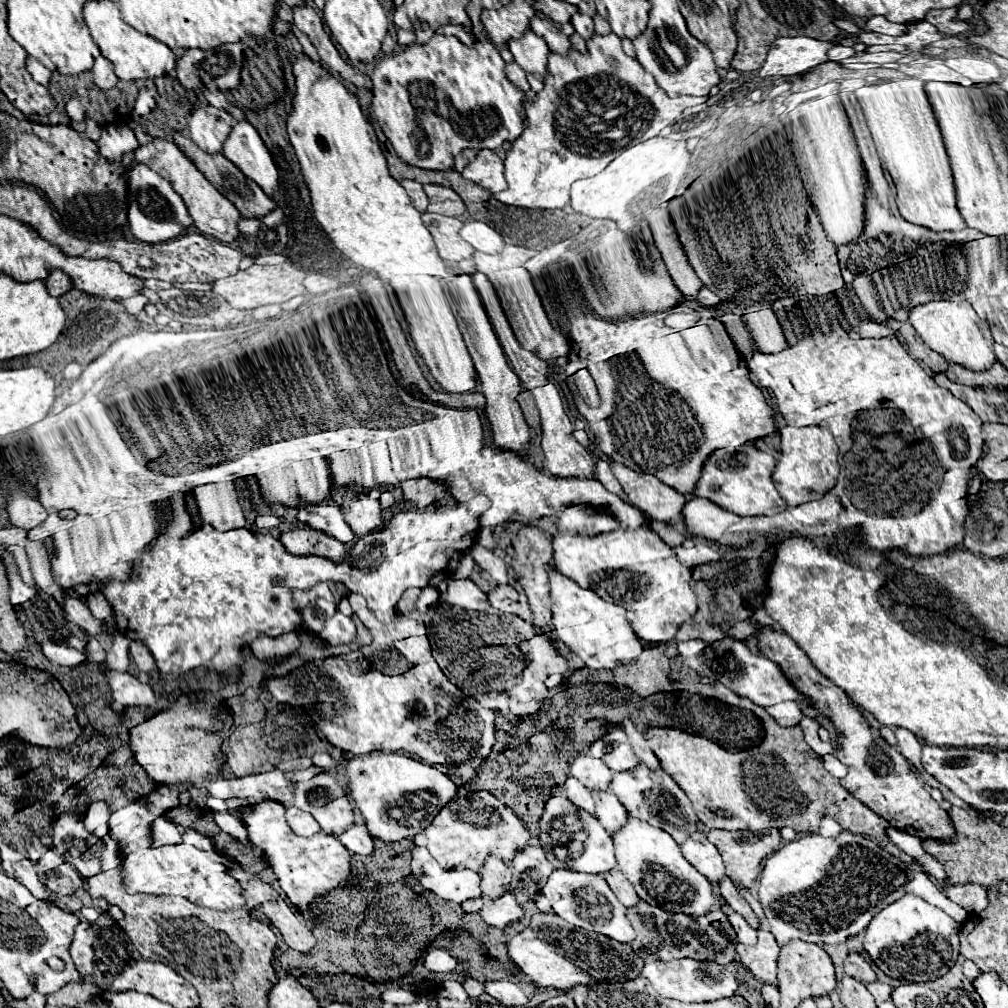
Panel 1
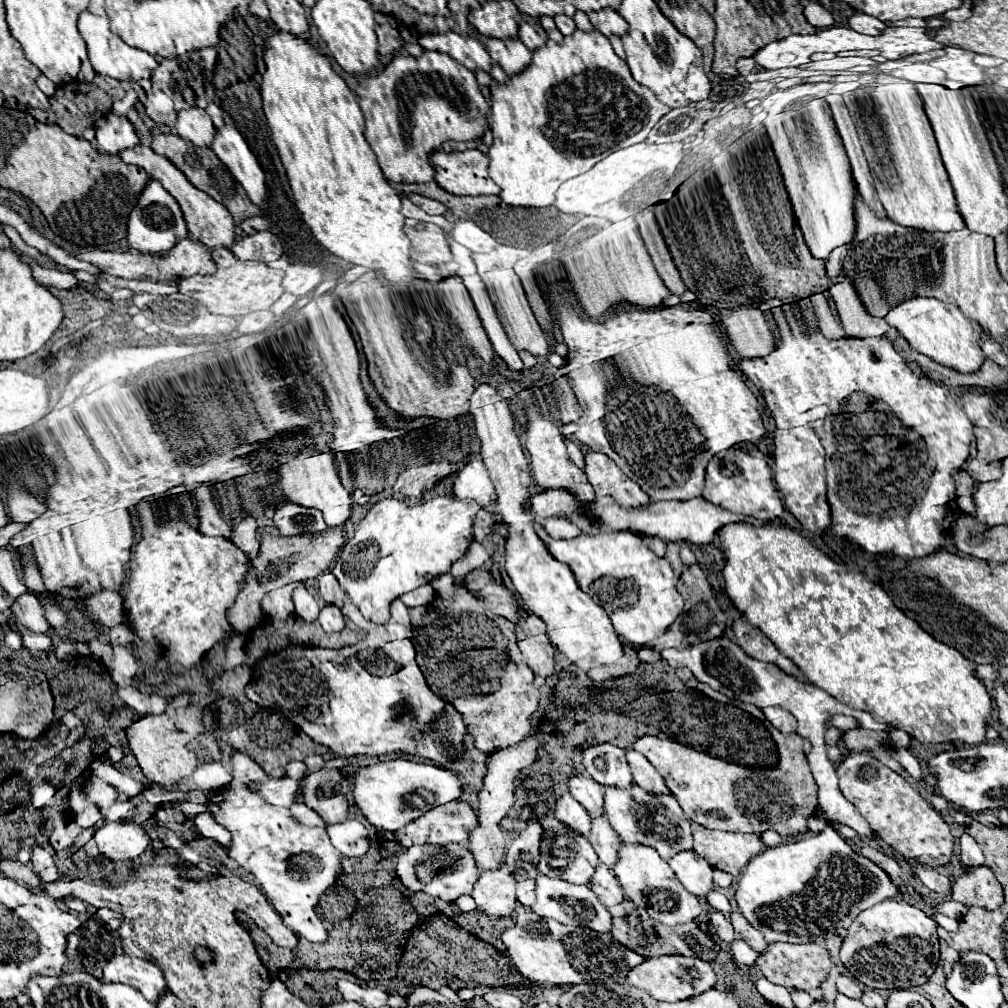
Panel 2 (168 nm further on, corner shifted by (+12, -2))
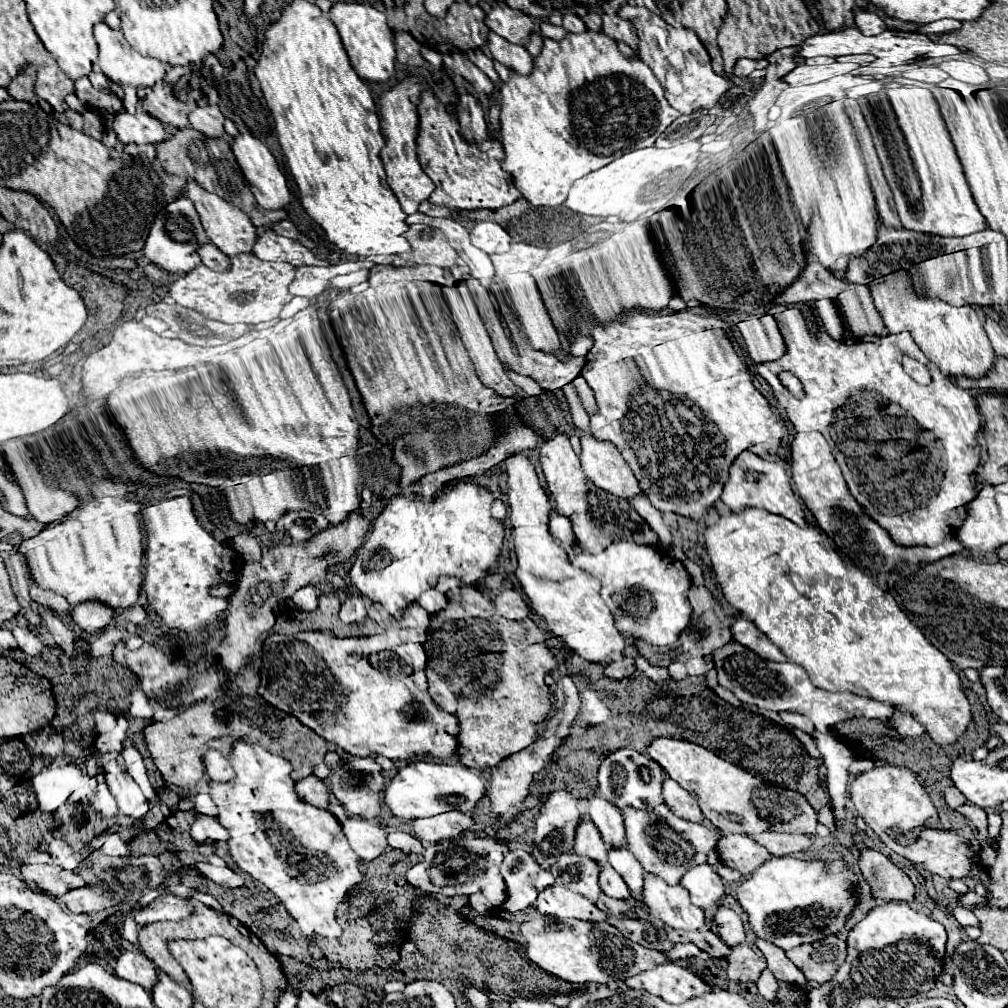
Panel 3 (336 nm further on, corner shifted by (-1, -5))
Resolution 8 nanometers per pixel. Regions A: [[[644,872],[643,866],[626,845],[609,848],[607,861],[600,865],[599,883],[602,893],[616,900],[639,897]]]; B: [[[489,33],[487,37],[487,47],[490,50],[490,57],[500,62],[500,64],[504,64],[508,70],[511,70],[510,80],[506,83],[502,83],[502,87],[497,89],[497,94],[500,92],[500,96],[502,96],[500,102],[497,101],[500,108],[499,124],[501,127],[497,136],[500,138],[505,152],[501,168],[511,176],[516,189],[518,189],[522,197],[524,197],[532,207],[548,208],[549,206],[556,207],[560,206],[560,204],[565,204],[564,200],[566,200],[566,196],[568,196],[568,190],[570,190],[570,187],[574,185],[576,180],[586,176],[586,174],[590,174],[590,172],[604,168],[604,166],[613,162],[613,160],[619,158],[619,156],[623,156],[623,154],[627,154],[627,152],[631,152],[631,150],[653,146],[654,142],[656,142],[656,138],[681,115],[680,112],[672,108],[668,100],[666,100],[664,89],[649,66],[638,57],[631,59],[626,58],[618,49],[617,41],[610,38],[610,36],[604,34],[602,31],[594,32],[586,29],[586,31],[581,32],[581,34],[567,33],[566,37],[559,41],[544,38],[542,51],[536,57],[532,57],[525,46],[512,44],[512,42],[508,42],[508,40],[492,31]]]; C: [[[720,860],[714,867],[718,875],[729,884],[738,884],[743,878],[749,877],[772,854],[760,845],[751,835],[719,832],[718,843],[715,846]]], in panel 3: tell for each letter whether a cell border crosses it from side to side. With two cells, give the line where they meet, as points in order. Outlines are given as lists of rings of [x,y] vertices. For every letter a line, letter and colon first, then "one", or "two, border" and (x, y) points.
A: two, border (606, 862), (621, 877), (632, 895)
B: two, border (535, 57), (533, 65), (527, 74), (511, 71)
C: two, border (720, 862), (735, 869), (743, 877)

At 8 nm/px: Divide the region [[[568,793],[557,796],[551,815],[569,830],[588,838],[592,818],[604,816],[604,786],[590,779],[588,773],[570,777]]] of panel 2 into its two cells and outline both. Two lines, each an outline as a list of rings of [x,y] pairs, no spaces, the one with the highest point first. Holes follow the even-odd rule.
[[[588,773],[570,777],[568,793],[580,803],[590,818],[604,816],[604,786],[590,779]]]
[[[570,793],[557,796],[556,804],[550,814],[557,819],[557,822],[564,823],[569,830],[575,831],[578,835],[586,838],[590,835],[592,818]]]

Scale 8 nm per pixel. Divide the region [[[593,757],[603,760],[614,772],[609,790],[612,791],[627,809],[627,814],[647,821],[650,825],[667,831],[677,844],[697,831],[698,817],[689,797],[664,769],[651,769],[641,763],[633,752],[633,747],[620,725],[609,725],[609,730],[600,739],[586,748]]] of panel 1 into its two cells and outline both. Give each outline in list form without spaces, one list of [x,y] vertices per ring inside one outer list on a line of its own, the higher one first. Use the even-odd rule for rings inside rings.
[[[609,725],[609,730],[600,739],[597,739],[594,743],[586,748],[593,757],[603,760],[605,765],[613,772],[629,771],[635,769],[639,765],[638,757],[633,752],[633,747],[626,737],[625,730],[620,725]]]
[[[639,762],[635,769],[614,772],[609,790],[625,806],[627,814],[647,821],[650,825],[661,827],[677,844],[683,844],[691,833],[698,830],[699,820],[689,797],[662,768],[654,770]]]

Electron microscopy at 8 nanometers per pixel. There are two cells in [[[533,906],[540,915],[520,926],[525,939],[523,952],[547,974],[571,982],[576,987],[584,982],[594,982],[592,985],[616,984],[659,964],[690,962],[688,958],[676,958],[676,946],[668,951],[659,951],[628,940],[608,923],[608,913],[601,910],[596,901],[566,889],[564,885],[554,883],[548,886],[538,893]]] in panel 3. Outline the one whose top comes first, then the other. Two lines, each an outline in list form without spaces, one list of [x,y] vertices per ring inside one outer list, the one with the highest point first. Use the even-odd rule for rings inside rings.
[[[553,884],[538,893],[533,906],[540,915],[549,915],[559,921],[582,920],[586,922],[605,922],[608,913],[596,905],[596,901],[583,897],[564,885]]]
[[[538,915],[520,926],[520,931],[525,939],[523,952],[528,959],[544,972],[571,982],[580,987],[584,982],[594,982],[592,985],[616,984],[625,981],[631,976],[655,968],[667,962],[690,962],[688,958],[676,958],[676,946],[668,951],[651,950],[640,946],[608,923],[586,922],[582,920],[559,921],[549,915]]]

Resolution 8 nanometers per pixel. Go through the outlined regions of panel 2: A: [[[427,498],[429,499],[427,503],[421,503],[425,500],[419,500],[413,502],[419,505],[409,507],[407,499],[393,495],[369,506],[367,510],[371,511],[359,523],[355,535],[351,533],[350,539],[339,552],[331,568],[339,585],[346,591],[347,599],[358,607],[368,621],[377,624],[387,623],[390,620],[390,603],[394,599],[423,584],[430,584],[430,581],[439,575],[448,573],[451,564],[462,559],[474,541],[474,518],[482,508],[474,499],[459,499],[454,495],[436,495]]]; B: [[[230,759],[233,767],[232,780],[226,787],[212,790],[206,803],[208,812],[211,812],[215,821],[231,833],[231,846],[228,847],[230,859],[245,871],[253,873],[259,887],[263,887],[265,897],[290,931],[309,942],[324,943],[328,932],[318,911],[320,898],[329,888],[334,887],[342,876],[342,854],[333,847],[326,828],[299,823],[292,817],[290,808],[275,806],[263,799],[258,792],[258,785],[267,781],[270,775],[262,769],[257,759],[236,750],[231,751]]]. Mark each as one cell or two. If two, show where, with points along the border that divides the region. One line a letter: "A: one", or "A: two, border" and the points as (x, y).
A: one
B: one

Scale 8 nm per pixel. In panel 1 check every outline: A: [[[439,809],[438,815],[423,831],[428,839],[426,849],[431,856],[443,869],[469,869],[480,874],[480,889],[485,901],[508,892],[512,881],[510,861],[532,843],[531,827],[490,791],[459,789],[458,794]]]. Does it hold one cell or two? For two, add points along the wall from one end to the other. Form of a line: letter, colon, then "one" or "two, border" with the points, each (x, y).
A: two, border (509, 864), (505, 863), (498, 856), (489, 855), (482, 865), (480, 874)

